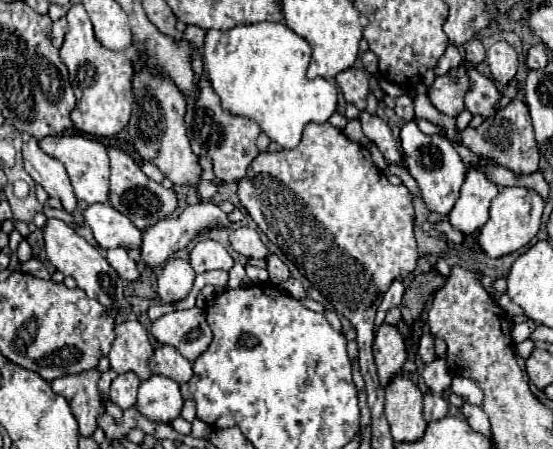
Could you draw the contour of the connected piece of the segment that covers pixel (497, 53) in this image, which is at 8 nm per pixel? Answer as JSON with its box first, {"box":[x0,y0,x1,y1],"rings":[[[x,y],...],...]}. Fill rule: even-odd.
{"box":[486,41,518,85],"rings":[[[506,41],[494,43],[486,53],[486,61],[494,81],[500,85],[506,85],[518,71],[518,55]]]}

